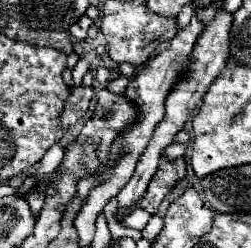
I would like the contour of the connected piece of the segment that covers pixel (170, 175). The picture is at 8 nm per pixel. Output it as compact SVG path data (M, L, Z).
M162 154L159 168L157 168L155 176L151 178L147 192L135 206L147 210L149 214L155 214L161 200L165 198L165 194L171 192L173 186L185 178L185 174L187 174L187 164L185 164L183 156L175 158L175 160L167 160L166 156Z

